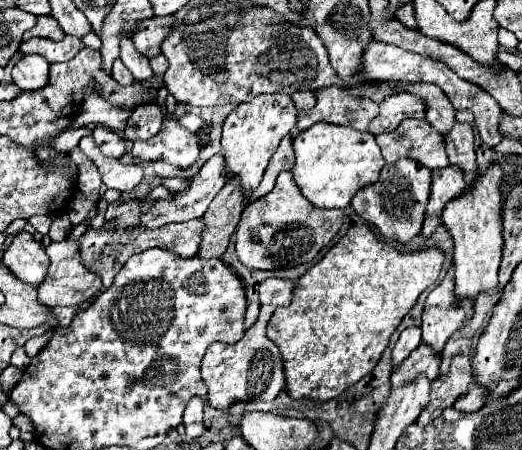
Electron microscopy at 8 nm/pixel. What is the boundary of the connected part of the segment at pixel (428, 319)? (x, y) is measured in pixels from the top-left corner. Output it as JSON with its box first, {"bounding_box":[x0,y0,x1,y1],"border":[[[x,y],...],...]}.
{"bounding_box":[423,269,473,353],"border":[[[453,269],[445,279],[429,293],[423,309],[423,343],[429,345],[435,353],[441,353],[445,343],[457,333],[467,319],[473,315],[471,301],[459,301],[453,297]]]}

